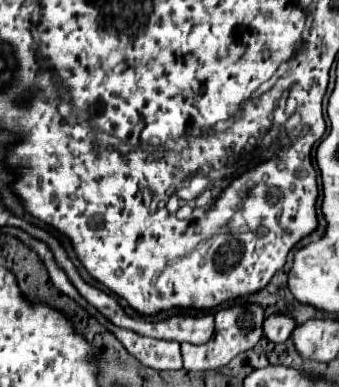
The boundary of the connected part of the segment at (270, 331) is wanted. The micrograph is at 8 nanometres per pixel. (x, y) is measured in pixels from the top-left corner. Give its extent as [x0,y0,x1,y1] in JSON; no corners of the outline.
[264,314,296,344]

